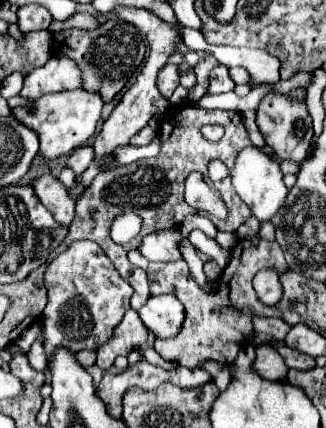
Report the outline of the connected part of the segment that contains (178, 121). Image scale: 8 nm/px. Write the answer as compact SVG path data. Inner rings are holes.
M183 105L183 107L173 107L171 113L167 113L167 117L161 123L161 153L155 159L139 159L131 165L125 167L117 167L105 173L99 173L93 183L81 193L81 197L77 197L77 209L75 209L75 217L71 223L71 235L61 243L61 247L57 247L57 252L63 252L73 241L79 239L91 239L95 243L99 243L99 247L105 251L105 255L111 259L111 263L115 265L115 269L119 271L119 275L135 289L133 297L131 297L131 307L137 311L147 299L149 299L149 285L147 285L147 273L139 267L133 267L127 259L127 253L131 249L135 249L141 243L143 235L161 231L161 229L171 229L171 227L179 227L181 221L191 215L197 213L195 209L191 209L185 199L183 199L183 185L185 185L185 177L191 171L200 172L205 182L218 191L221 191L229 211L231 211L231 219L227 219L223 225L223 231L237 231L237 227L249 219L253 213L251 209L239 199L239 195L235 189L231 187L231 179L229 177L220 182L212 182L208 177L207 167L209 161L213 159L221 159L229 169L231 163L235 163L235 155L239 153L239 147L247 147L249 137L243 125L243 117L237 111L205 111L199 109L195 105ZM205 123L219 123L225 127L225 135L219 143L209 143L203 139L201 135L201 127ZM127 211L135 211L141 219L141 231L139 235L133 239L133 243L127 245L117 245L109 231L111 231L111 223L117 215L127 213Z

